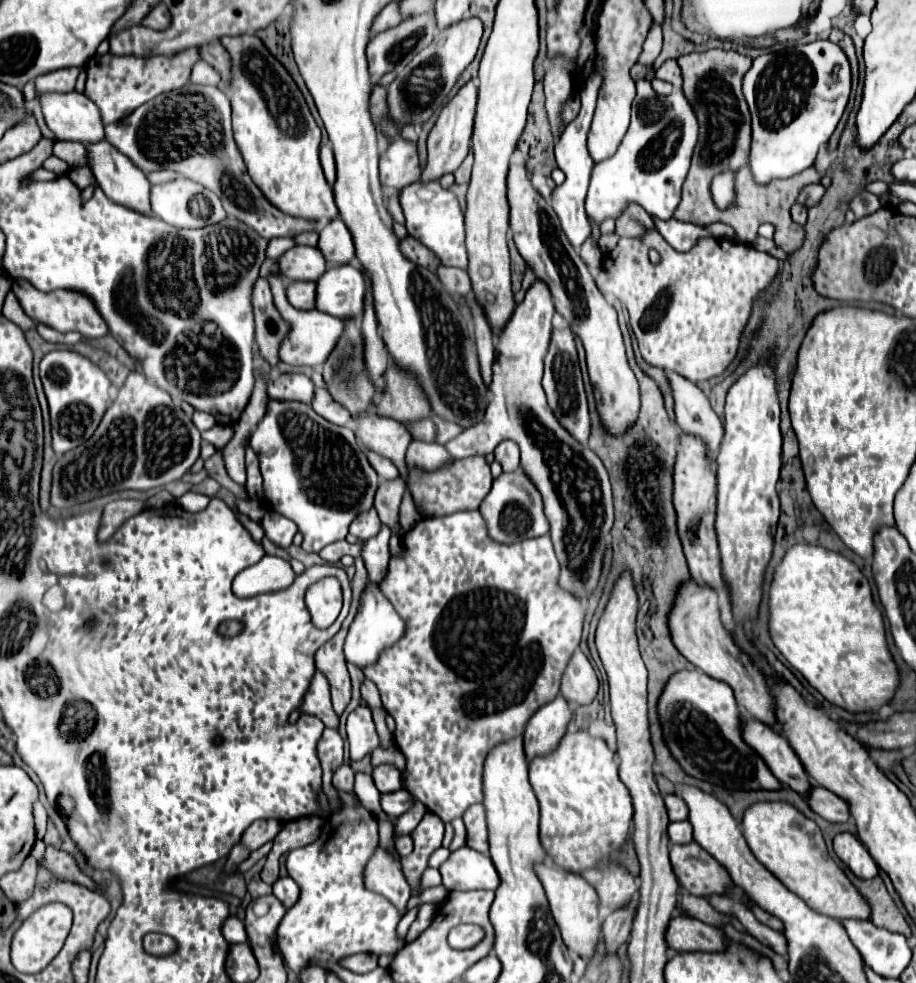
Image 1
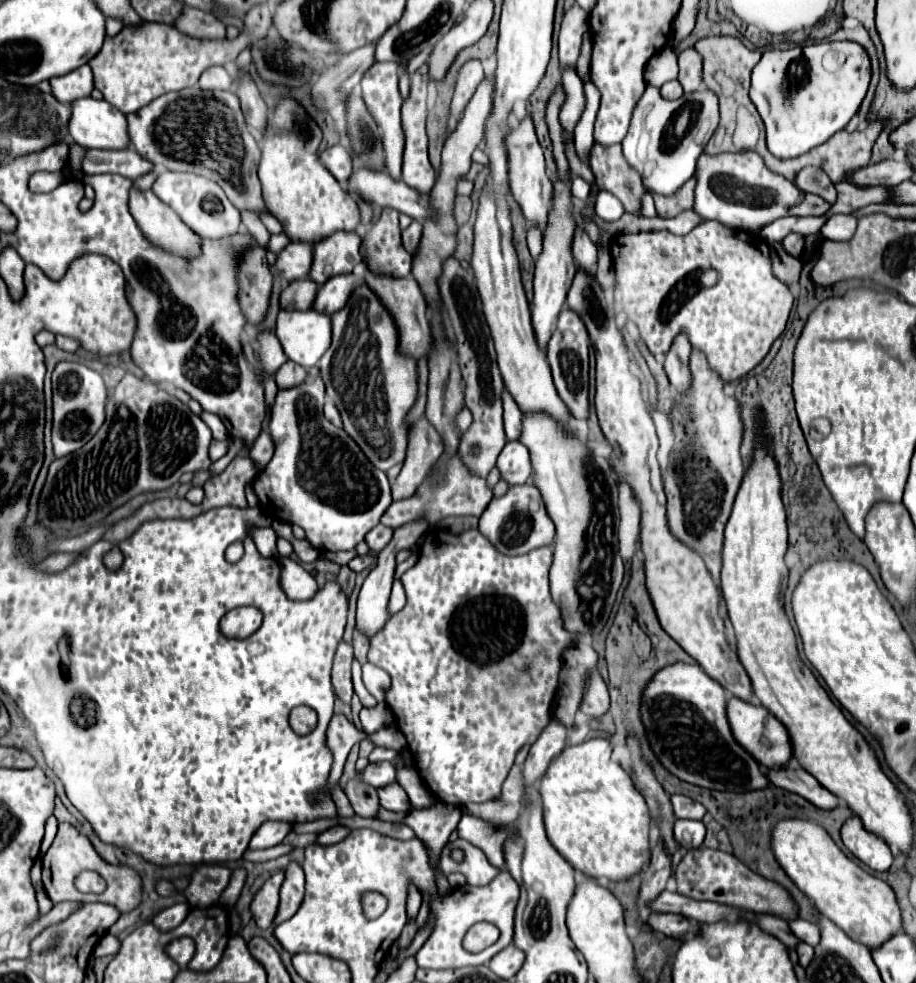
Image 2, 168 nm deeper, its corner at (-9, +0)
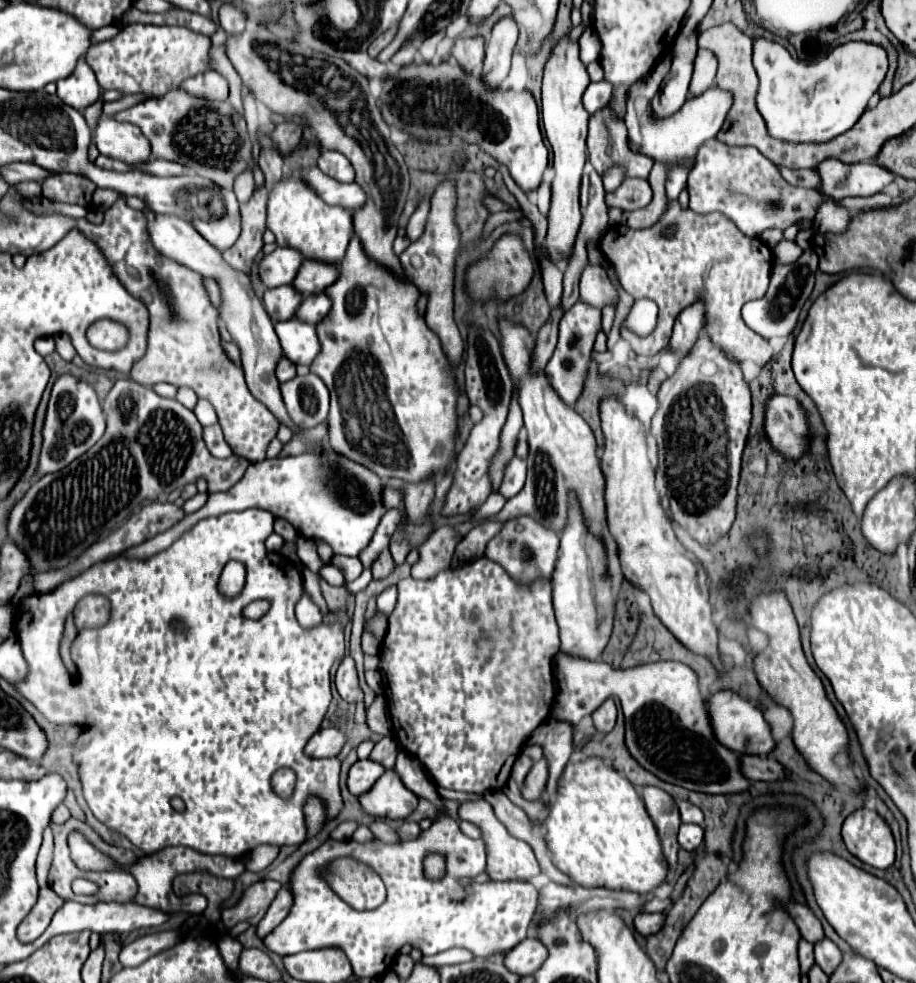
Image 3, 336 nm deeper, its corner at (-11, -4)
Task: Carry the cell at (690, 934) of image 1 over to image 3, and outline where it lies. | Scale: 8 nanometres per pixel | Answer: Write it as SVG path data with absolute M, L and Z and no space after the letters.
M641 912L641 914L635 916L633 926L641 936L651 936L651 934L655 934L663 928L663 922L665 922L665 914L645 914L645 912Z

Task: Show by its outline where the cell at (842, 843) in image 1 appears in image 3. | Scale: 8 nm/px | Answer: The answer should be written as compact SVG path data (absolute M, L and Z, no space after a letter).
M859 808L843 822L847 850L873 868L889 868L895 862L895 840L889 824L877 810Z

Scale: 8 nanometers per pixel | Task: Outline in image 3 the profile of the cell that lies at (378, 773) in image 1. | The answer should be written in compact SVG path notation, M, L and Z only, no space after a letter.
M357 760L351 768L349 768L349 776L347 776L347 788L353 796L361 796L365 794L377 780L379 776L385 772L385 768L373 760Z

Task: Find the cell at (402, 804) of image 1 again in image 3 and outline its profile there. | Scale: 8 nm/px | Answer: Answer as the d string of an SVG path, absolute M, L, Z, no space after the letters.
M389 768L369 792L359 796L359 804L371 818L405 820L417 808L419 798L401 782L399 774Z

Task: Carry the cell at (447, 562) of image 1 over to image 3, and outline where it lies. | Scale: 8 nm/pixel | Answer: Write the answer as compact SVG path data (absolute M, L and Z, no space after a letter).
M477 558L473 564L463 564L457 568L447 568L439 572L433 580L401 580L397 584L399 588L399 600L397 608L391 614L391 622L383 640L383 648L379 654L379 670L383 674L385 684L385 698L389 704L389 714L393 722L393 736L399 742L403 750L417 756L419 762L427 768L427 772L435 778L437 786L467 792L467 794L483 794L485 790L497 790L503 788L509 780L511 766L517 760L517 754L523 746L523 742L529 738L529 734L549 716L549 708L555 696L553 686L553 656L559 652L559 628L553 614L551 604L551 584L549 580L539 578L529 588L521 588L499 564Z

